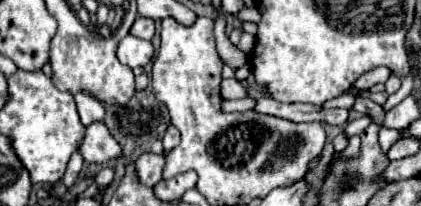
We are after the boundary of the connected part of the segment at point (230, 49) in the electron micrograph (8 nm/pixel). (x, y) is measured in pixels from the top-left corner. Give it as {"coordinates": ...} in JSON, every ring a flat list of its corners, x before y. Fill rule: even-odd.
{"coordinates":[[218,18,216,24,214,24,214,36,216,36,216,48,218,48,218,56,224,64,228,64,230,68,240,68,248,58,246,54,242,54,242,50,238,50,234,44,230,44,230,40,226,38,224,34,224,28,226,28,226,22,224,18]]}

